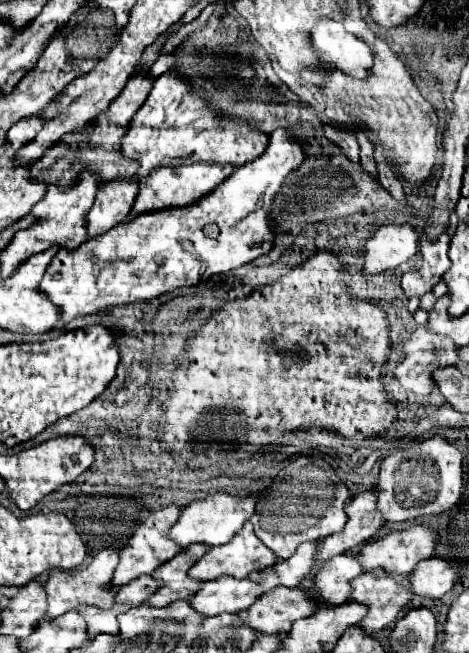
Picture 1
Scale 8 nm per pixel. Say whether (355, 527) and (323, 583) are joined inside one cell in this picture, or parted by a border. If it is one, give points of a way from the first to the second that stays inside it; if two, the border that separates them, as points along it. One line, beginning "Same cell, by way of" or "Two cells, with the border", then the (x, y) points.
Two cells, with the border (316, 564), (322, 563), (323, 561), (329, 560), (330, 558), (334, 558), (334, 556), (340, 554), (352, 552)

